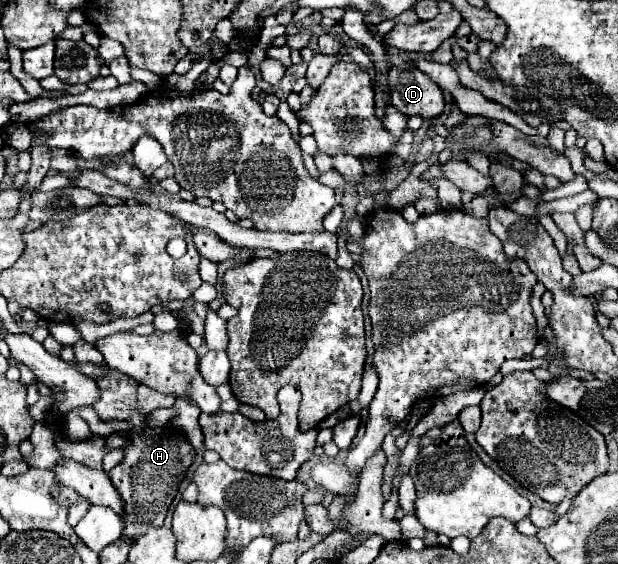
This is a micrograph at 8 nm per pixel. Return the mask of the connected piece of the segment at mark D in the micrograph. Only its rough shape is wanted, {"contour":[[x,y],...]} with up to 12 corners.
{"contour":[[392,67],[390,103],[430,121],[444,111],[438,85],[420,69]]}

